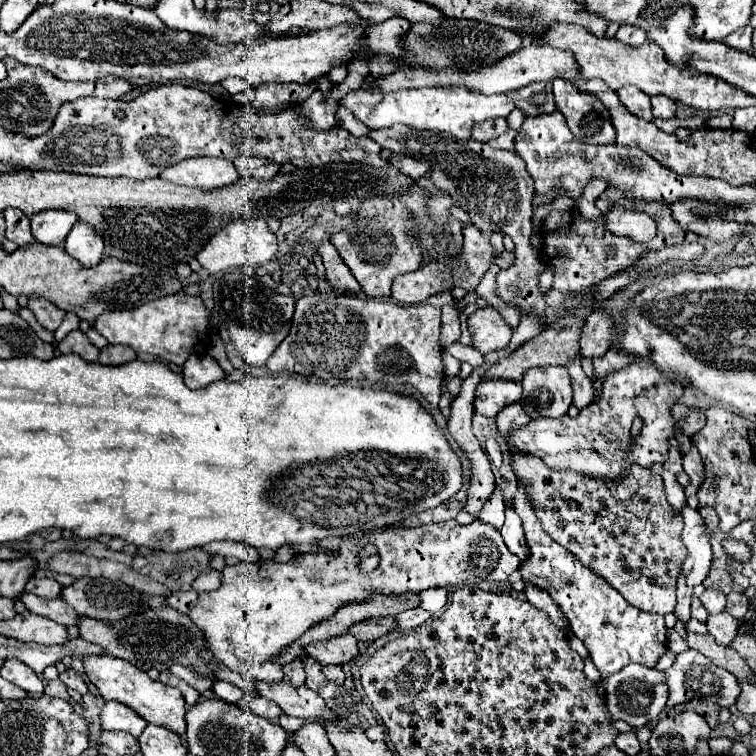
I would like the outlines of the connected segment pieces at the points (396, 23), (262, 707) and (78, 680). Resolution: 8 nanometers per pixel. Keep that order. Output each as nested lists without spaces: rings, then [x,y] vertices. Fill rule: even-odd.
[[[391,18],[385,20],[383,24],[377,26],[369,26],[369,38],[367,38],[367,46],[373,48],[375,52],[381,54],[401,54],[399,42],[401,42],[401,34],[409,30],[409,22],[405,18]]]
[[[253,698],[253,700],[245,700],[243,702],[243,706],[245,708],[249,708],[251,712],[255,712],[257,716],[263,716],[263,718],[267,718],[267,720],[273,720],[273,722],[277,722],[279,720],[279,716],[283,714],[281,712],[281,708],[275,704],[275,702],[271,702],[271,700],[265,700],[265,698]]]
[[[65,670],[59,678],[61,678],[69,688],[77,690],[79,694],[87,694],[87,684],[85,684],[85,680],[83,680],[75,670]]]

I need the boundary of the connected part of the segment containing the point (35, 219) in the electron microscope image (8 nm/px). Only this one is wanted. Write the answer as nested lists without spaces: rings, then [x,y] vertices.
[[[45,210],[31,216],[31,230],[41,244],[59,246],[75,222],[77,222],[77,216],[73,212]]]

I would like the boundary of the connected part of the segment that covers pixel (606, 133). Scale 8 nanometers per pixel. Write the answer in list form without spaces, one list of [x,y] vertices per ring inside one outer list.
[[[553,80],[553,94],[557,110],[567,118],[573,136],[585,144],[611,144],[615,130],[611,126],[609,110],[591,94],[579,92],[569,80]]]

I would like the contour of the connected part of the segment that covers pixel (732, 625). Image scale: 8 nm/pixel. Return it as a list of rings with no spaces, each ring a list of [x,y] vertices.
[[[719,612],[707,618],[707,630],[717,640],[717,644],[729,646],[739,632],[739,620],[733,618],[729,612]]]

